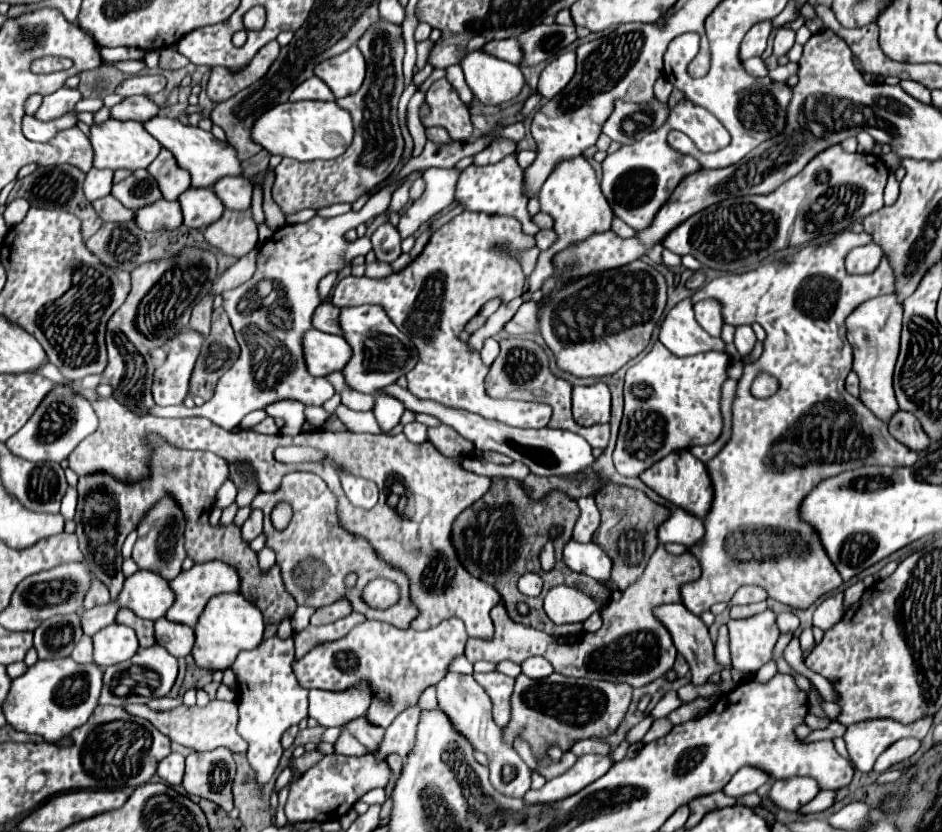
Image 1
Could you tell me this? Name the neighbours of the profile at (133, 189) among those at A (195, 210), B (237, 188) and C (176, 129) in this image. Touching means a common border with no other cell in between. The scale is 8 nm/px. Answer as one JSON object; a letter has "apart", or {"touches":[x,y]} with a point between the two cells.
{"A":"apart","B":"apart","C":"apart"}

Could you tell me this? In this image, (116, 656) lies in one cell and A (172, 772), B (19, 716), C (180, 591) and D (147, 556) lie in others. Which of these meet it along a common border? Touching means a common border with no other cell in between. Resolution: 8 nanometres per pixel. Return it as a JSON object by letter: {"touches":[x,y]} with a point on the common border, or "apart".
{"A":"apart","B":{"touches":[97,665]},"C":"apart","D":"apart"}

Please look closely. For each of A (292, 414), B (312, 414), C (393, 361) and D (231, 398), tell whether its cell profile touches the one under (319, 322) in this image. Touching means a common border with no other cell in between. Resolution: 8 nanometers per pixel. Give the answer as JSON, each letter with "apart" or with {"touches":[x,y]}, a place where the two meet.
{"A":"apart","B":"apart","C":{"touches":[339,323]},"D":{"touches":[313,313]}}

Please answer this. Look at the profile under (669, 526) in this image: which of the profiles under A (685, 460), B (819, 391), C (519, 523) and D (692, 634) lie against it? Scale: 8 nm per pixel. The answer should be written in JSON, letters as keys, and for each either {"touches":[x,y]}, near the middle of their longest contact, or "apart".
{"A":{"touches":[687,512]},"B":{"touches":[703,533]},"C":"apart","D":"apart"}

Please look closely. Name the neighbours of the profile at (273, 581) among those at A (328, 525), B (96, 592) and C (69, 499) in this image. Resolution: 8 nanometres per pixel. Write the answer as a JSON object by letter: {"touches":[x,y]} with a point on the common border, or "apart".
{"A":{"touches":[284,586]},"B":{"touches":[105,586]},"C":{"touches":[76,503]}}

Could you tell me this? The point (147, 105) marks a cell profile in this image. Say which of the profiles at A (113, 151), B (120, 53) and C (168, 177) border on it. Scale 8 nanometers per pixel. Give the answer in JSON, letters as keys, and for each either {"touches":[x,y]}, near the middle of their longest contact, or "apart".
{"A":{"touches":[126,120]},"B":"apart","C":"apart"}

